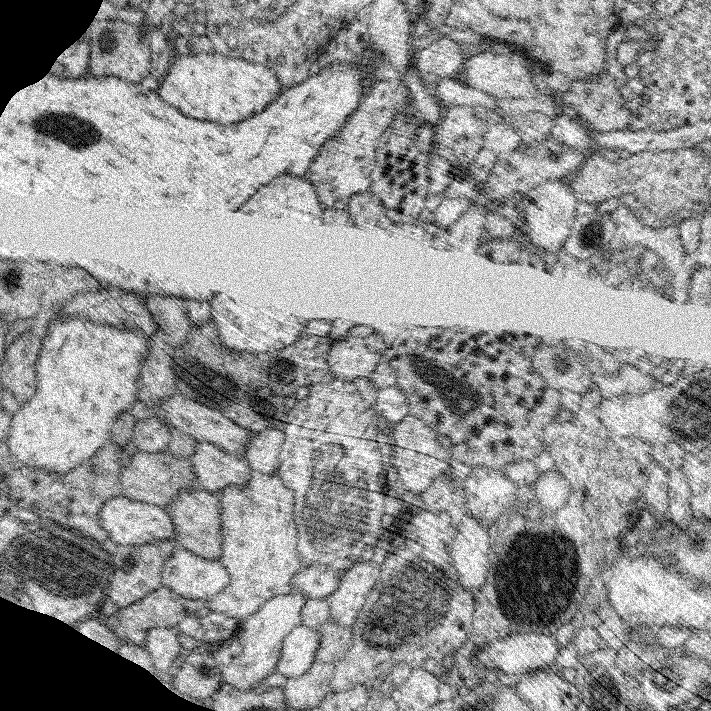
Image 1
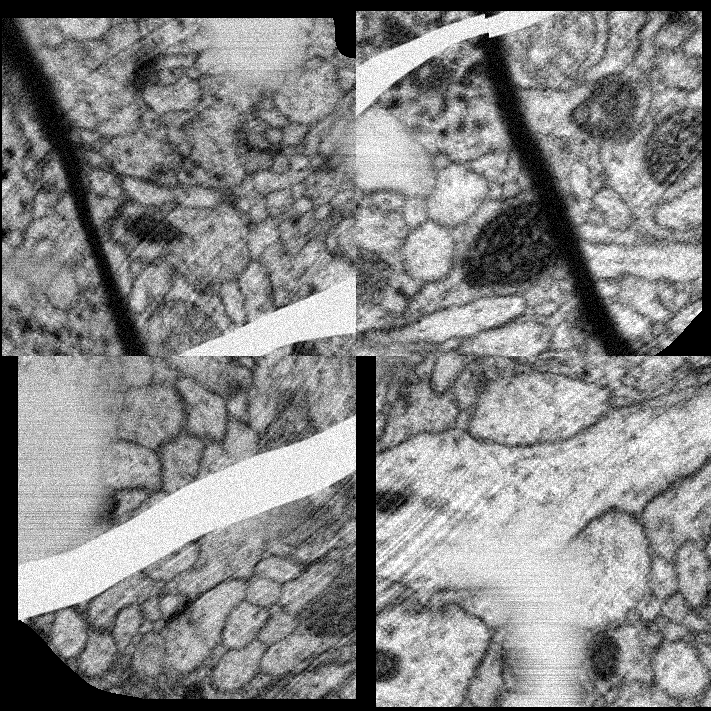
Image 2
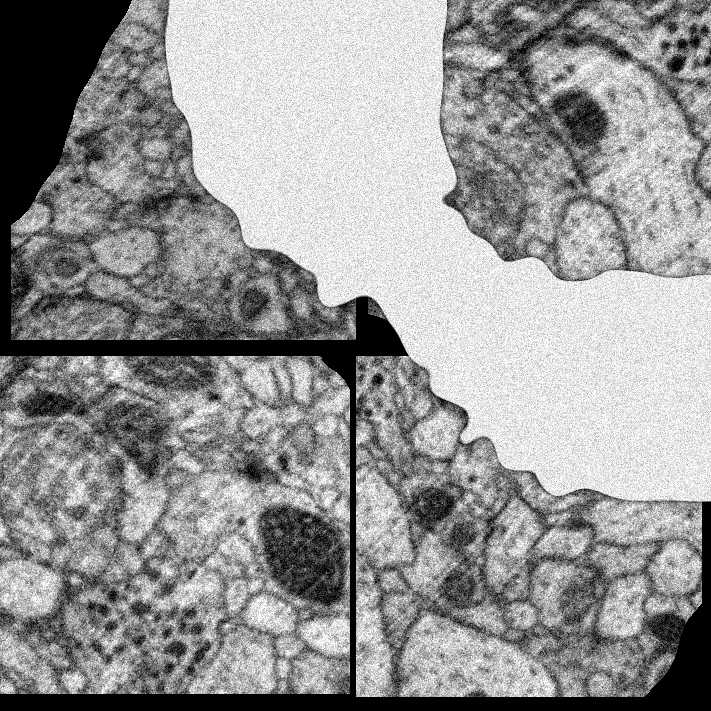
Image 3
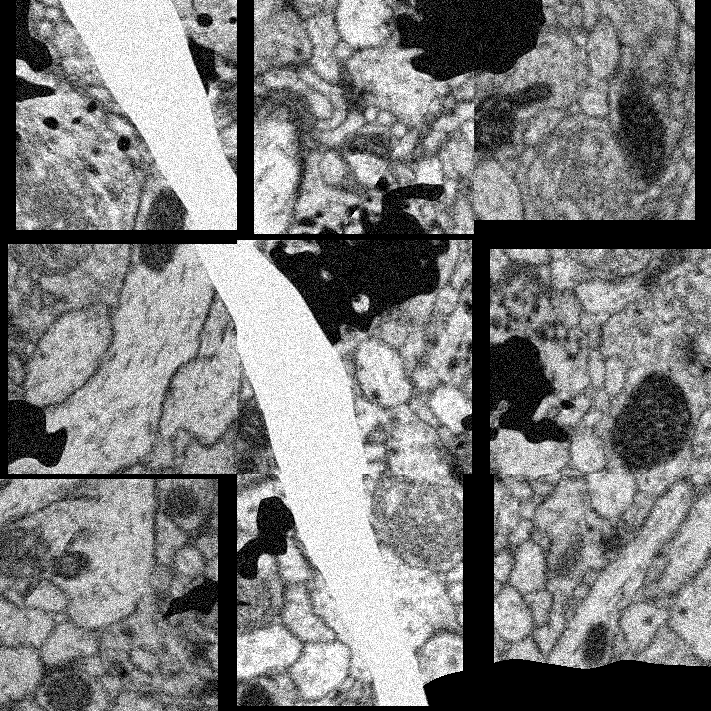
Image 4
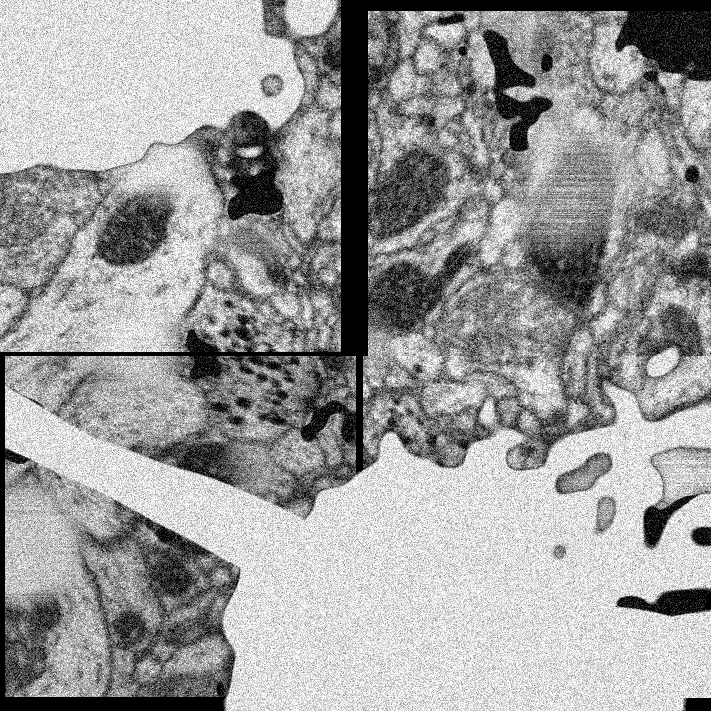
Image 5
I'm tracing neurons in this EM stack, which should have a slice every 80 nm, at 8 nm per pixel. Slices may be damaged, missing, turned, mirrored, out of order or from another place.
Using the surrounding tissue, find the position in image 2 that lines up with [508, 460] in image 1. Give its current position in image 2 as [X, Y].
[486, 153]

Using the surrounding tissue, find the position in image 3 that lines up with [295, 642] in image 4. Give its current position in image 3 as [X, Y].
[643, 572]

